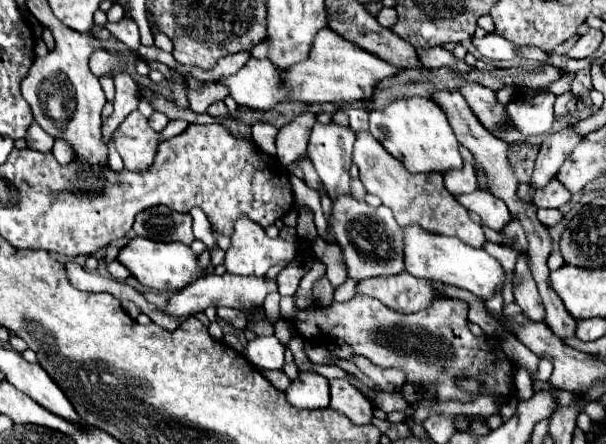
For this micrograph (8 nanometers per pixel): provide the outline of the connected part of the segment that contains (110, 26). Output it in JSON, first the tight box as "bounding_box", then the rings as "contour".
{"bounding_box":[105,17,140,51],"contour":[[[124,17],[117,23],[108,22],[105,28],[108,29],[115,37],[121,40],[127,47],[137,51],[140,46],[140,34],[137,24],[134,20]]]}

